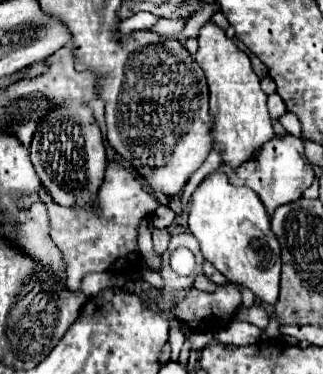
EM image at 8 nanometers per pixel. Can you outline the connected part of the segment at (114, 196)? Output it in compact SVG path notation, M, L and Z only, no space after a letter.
M110 161L106 165L106 175L104 181L98 189L98 197L94 203L94 211L86 213L82 209L74 207L62 207L58 205L44 185L38 187L36 197L24 197L22 199L22 209L30 209L34 201L40 201L42 205L48 207L50 215L50 237L56 243L56 247L64 255L66 263L66 287L70 291L80 291L80 281L86 273L94 271L108 271L114 267L114 263L122 257L128 257L130 253L136 251L138 247L138 225L142 219L154 215L156 207L160 205L152 193L146 191L146 187L134 177L130 169L126 169L120 163Z

